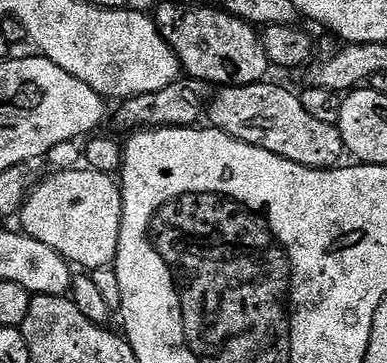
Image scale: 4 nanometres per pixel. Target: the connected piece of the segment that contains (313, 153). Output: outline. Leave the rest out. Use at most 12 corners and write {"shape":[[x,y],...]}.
{"shape":[[270,80],[221,87],[208,122],[313,170],[344,158],[337,126]]}

